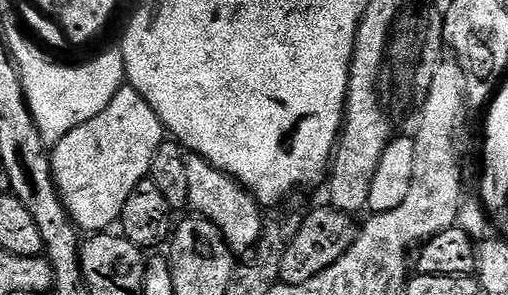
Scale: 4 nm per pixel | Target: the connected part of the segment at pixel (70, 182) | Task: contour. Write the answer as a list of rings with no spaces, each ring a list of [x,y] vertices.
[[[122,85],[115,93],[111,105],[99,113],[99,117],[91,117],[83,125],[71,129],[62,139],[51,147],[53,176],[55,185],[61,194],[63,205],[82,232],[105,233],[109,227],[118,222],[123,213],[123,205],[127,205],[127,197],[131,197],[131,189],[145,180],[151,169],[151,157],[155,157],[155,149],[166,138],[167,132],[161,126],[159,117],[138,91],[128,85]]]

